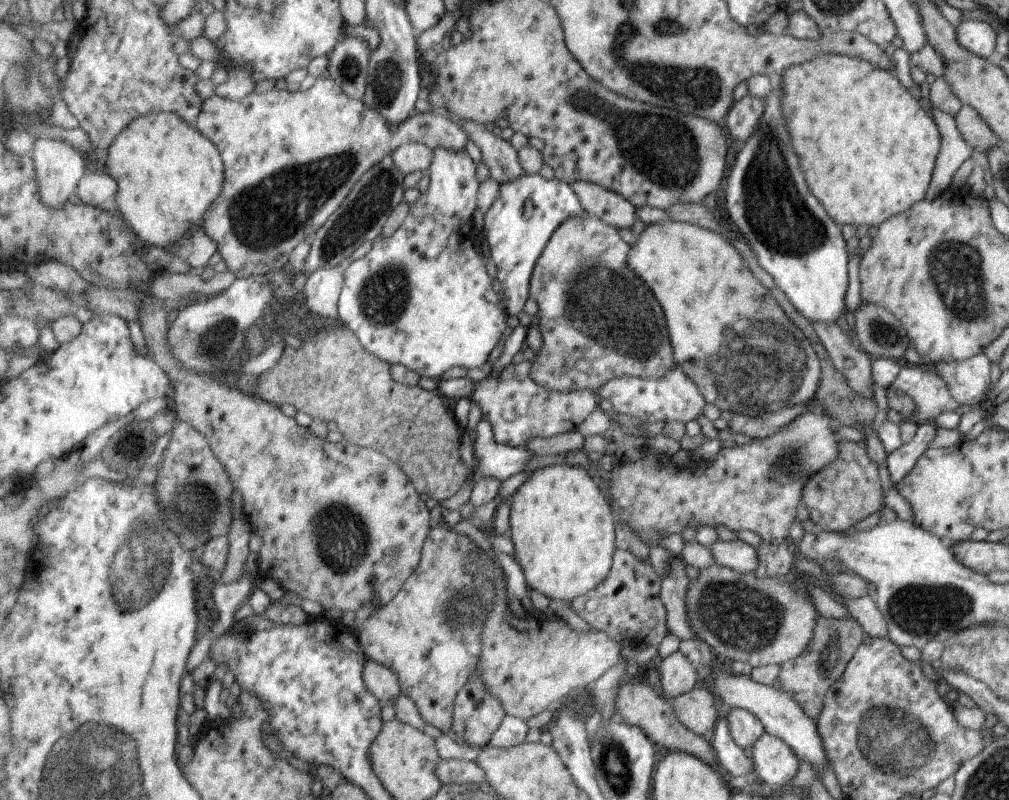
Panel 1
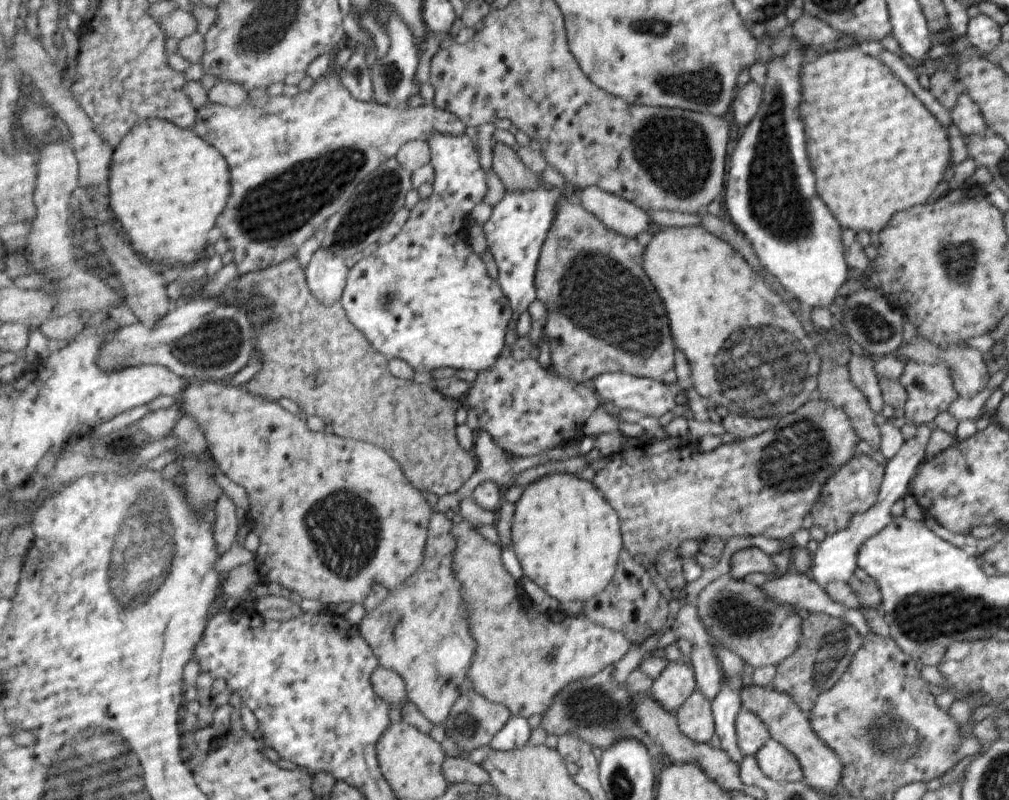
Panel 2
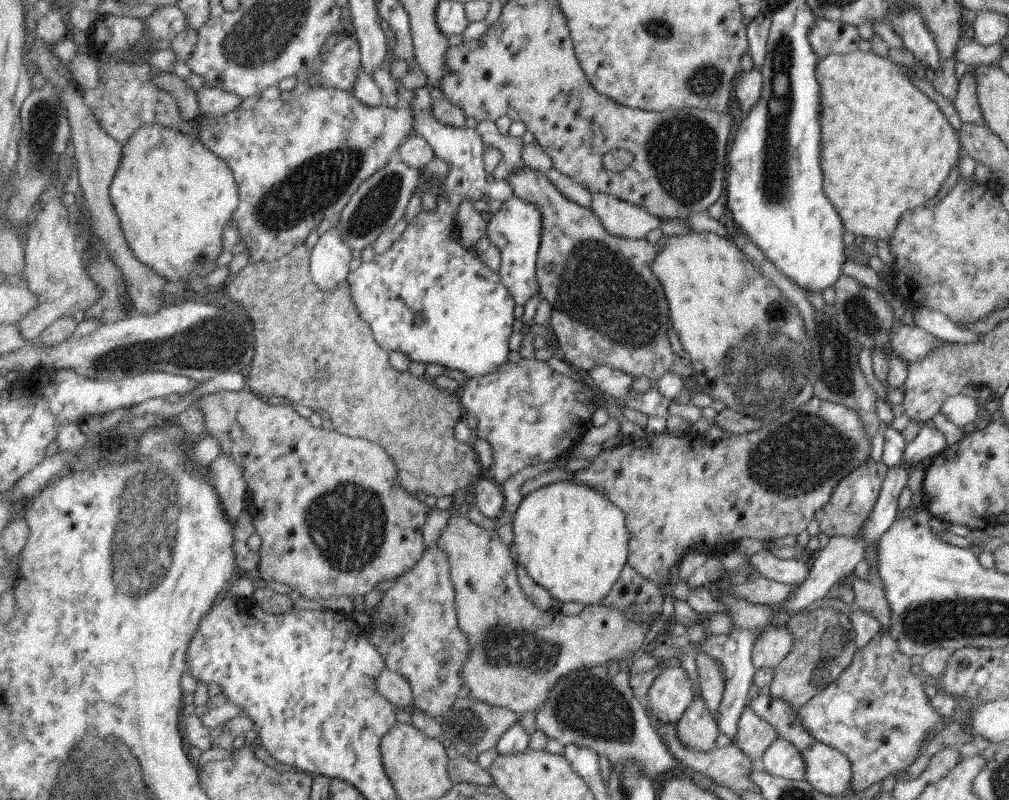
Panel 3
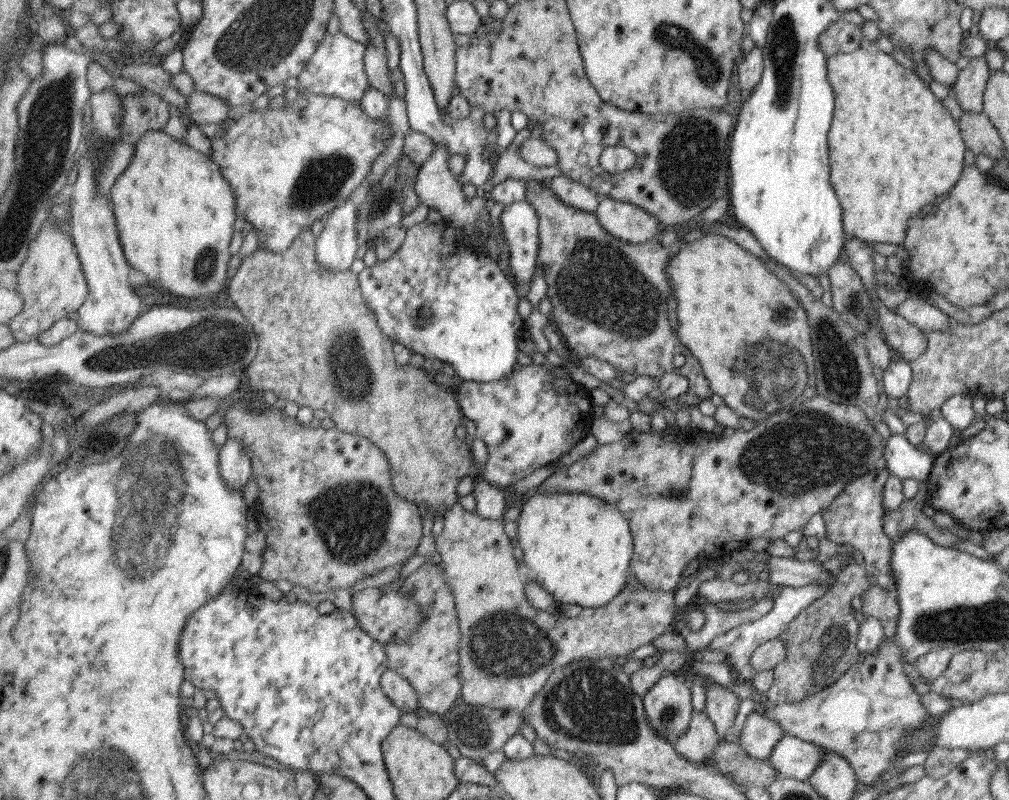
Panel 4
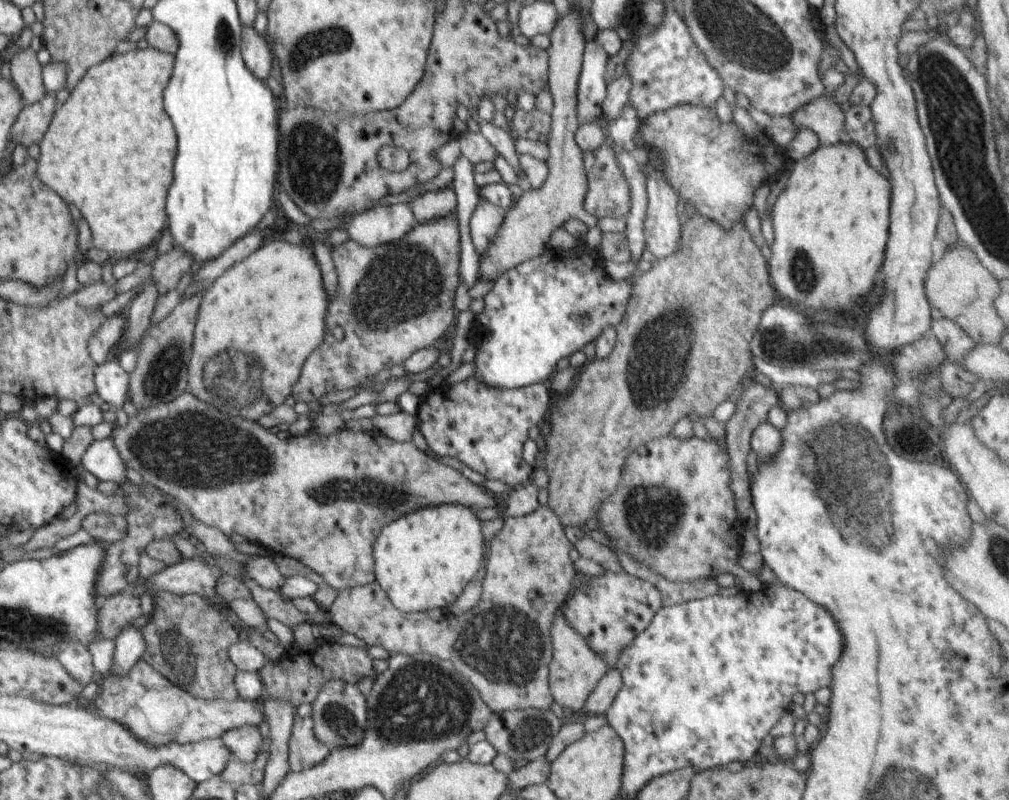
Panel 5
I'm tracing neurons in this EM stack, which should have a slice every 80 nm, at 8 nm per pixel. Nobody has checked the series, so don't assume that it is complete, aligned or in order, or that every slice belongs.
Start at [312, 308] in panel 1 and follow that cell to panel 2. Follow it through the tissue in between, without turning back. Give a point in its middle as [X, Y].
[327, 275]

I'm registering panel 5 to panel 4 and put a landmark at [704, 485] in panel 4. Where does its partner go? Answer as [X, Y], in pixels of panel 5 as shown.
[304, 485]

